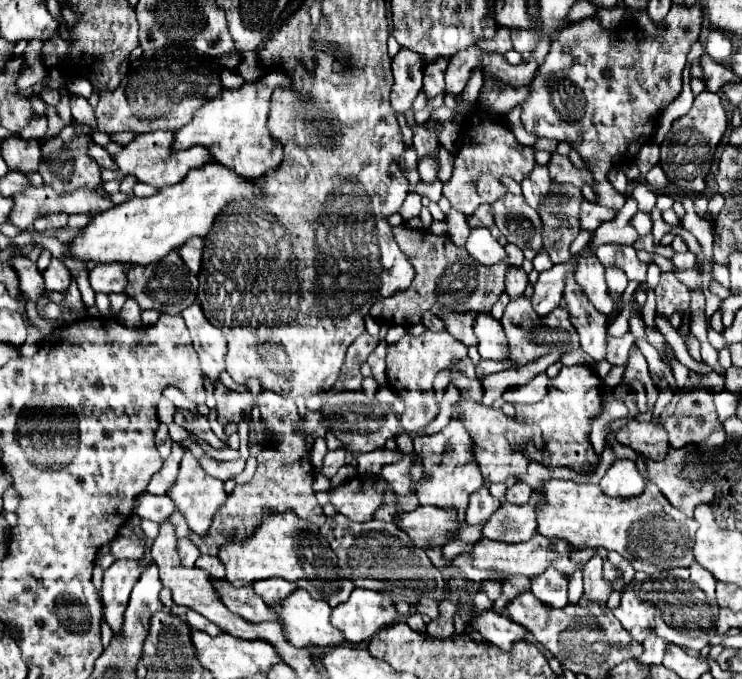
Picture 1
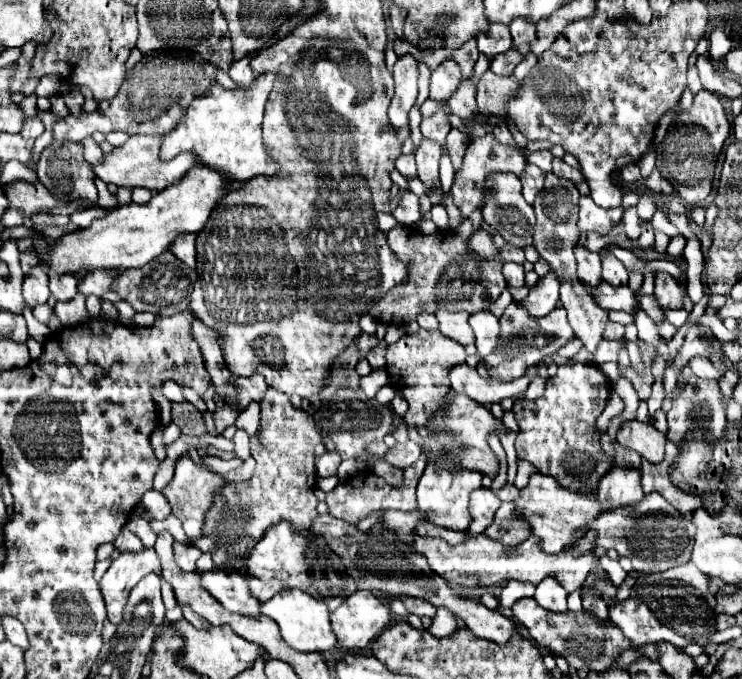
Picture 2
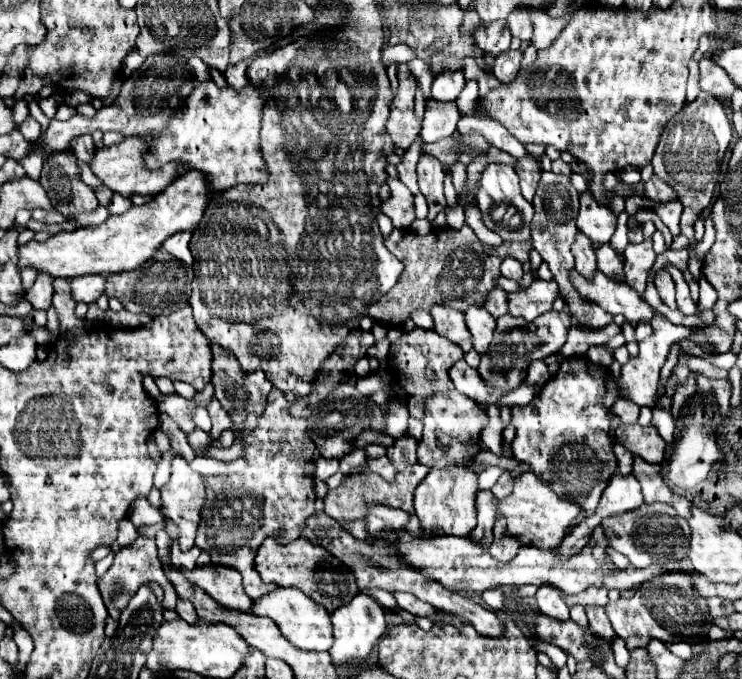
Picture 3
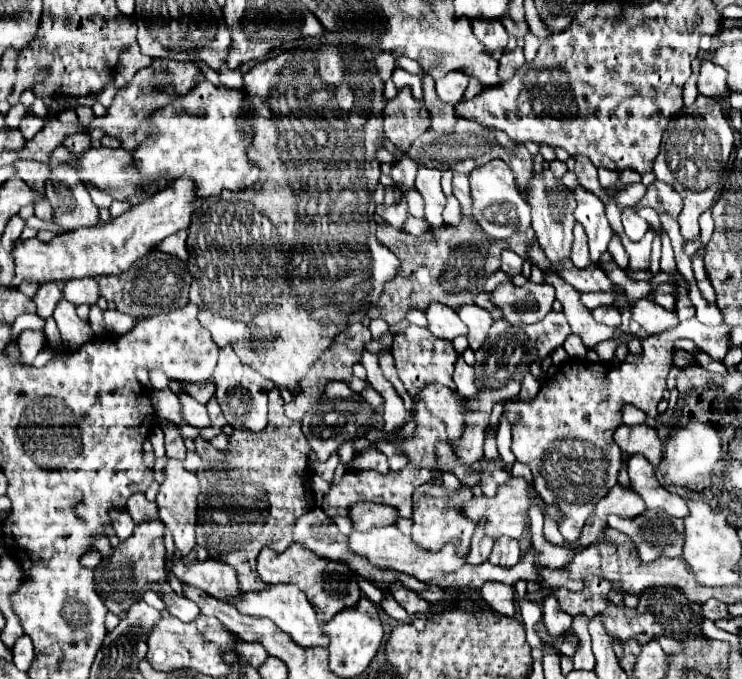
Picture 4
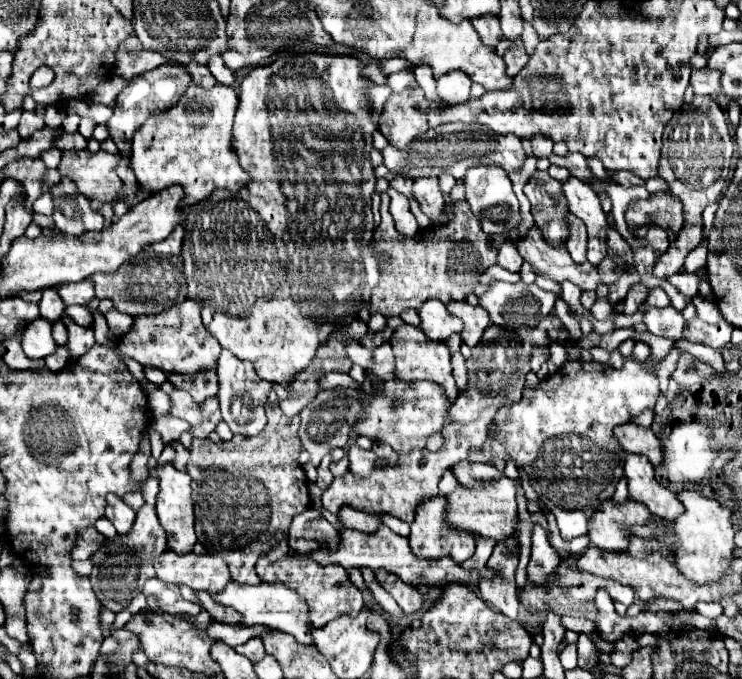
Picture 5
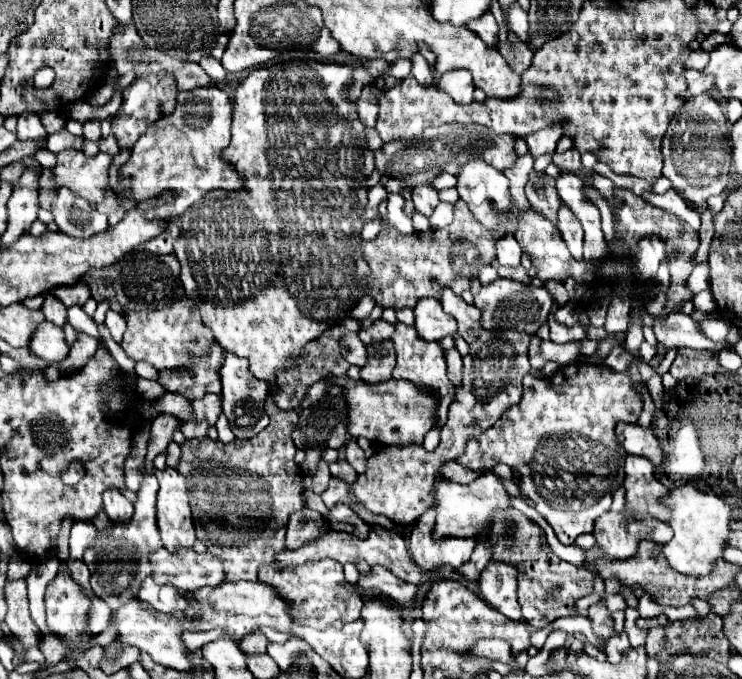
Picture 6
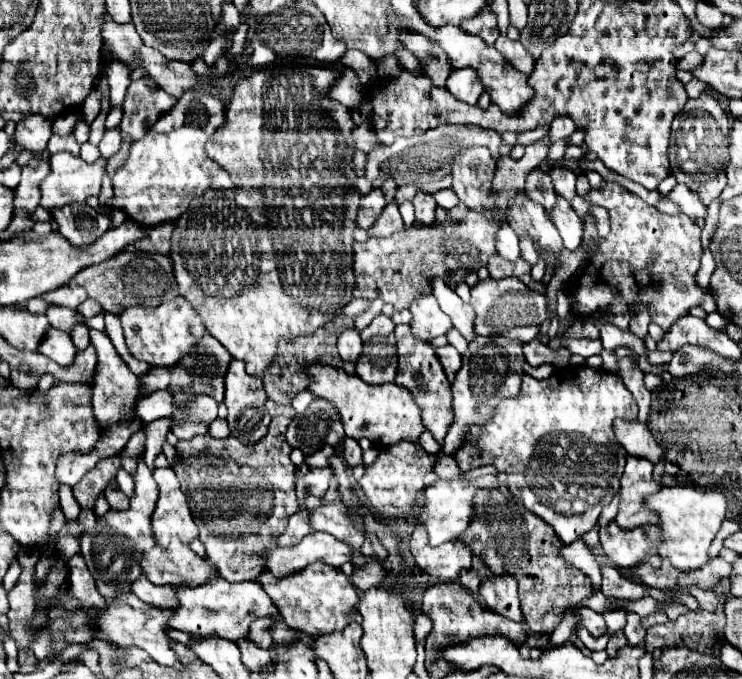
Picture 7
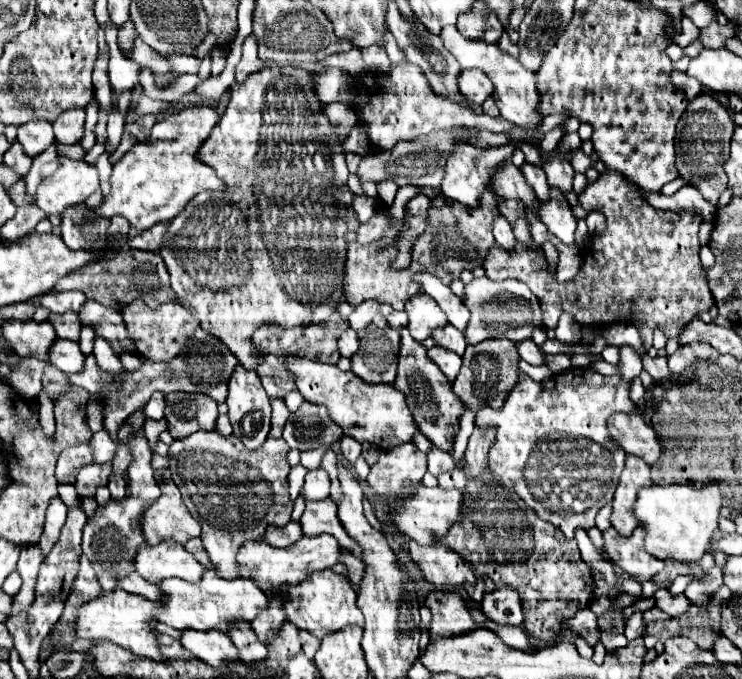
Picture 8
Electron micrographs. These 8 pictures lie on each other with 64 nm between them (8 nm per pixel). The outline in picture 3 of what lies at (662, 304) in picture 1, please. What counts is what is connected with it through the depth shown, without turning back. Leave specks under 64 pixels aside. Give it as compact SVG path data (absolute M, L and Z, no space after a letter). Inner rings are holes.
M660 270L660 272L656 274L656 278L654 278L654 286L656 286L660 298L662 298L670 308L676 308L676 298L674 298L676 290L674 290L674 280L672 280L672 276L670 276L668 272Z

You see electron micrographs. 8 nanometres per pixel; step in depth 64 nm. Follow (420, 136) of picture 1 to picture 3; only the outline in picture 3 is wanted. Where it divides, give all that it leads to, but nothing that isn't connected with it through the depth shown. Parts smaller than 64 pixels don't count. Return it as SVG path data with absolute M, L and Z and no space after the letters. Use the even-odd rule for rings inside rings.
M420 154L418 166L418 186L420 192L426 196L428 200L428 220L434 220L436 212L446 208L446 200L444 200L444 190L442 190L442 182L444 182L444 170L442 164L436 160L436 156L432 154Z

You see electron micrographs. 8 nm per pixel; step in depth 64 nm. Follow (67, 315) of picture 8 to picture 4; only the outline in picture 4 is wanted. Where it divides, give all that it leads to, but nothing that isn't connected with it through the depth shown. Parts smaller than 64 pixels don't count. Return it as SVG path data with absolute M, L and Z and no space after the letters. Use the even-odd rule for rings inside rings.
M44 282L40 284L39 290L32 300L36 304L36 312L42 318L50 318L52 312L54 312L56 300L60 300L60 286L52 284L52 282Z

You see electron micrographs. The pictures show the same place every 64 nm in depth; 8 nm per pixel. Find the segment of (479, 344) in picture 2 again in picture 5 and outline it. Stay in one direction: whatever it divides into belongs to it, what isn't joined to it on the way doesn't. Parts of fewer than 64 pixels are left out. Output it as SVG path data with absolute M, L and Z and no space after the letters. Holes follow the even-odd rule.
M450 302L448 312L452 312L454 316L458 316L464 322L464 332L462 332L464 342L470 348L478 346L480 340L482 340L484 330L490 324L488 312L482 306L470 306L468 302Z

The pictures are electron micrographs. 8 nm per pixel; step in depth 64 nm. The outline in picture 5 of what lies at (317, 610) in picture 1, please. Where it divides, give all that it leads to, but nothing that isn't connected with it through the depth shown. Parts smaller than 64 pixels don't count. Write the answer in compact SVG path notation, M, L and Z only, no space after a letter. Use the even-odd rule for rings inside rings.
M230 584L220 596L214 596L214 600L240 612L244 626L264 624L268 628L292 634L300 644L312 644L312 624L308 618L310 614L308 604L294 588L288 588L286 584L260 584L260 586Z

